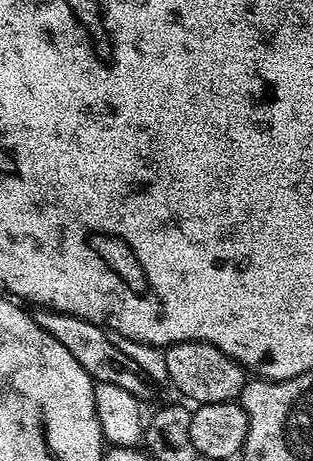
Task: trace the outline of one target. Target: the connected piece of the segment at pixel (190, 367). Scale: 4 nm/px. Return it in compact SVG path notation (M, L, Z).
M181 341L163 351L167 383L175 386L184 400L192 399L192 404L233 403L238 400L249 378L248 372L229 353L221 353L217 345L205 341Z

